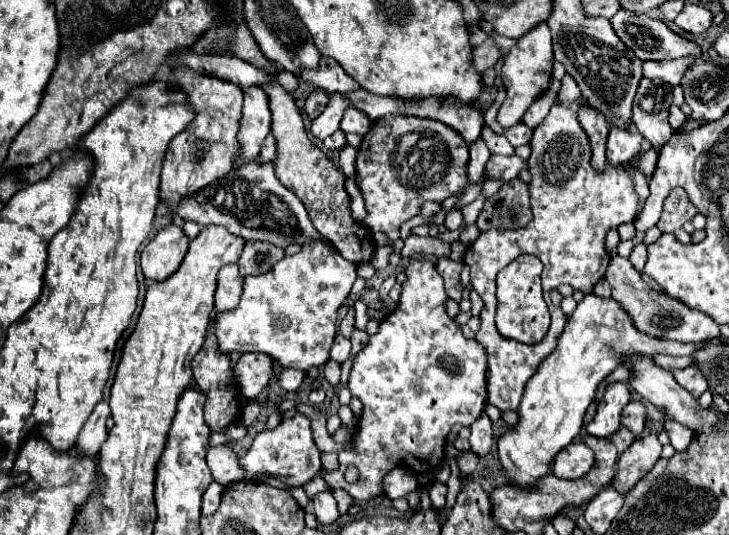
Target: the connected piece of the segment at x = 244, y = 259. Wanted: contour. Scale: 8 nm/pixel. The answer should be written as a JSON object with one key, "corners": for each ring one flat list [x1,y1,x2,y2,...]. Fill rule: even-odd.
{"corners":[[247,241,239,259,239,273,241,277,263,275,283,257,285,253,281,247,275,247,271,243,261,243,261,241]]}

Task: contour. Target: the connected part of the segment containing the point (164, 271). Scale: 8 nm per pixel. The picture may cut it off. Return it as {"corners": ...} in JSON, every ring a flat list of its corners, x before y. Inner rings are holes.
{"corners":[[167,225,161,229,141,253,141,269,149,281,169,279,181,265,189,247,189,239,177,225]]}

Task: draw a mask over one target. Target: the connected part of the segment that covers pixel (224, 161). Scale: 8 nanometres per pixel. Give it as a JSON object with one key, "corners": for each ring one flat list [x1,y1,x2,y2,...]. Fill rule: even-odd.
{"corners":[[185,65,175,67,169,83,179,85,189,95,191,107,197,111,197,117,191,121,191,125,171,141,163,161,159,197,161,203,173,211,181,199,197,195,197,191,229,173,239,149,237,131,243,107,243,91,227,81,219,81,211,75,201,75]]}

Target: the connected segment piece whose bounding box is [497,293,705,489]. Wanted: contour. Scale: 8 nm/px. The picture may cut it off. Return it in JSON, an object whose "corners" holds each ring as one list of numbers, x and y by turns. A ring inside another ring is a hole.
{"corners":[[585,295,579,303,577,309,573,311,573,315,567,319,565,331,559,337,557,349,541,363,541,367,537,369,537,373,533,375,533,379,529,379,527,387,525,387,525,395,521,399,521,407,517,411,519,421,517,425,503,433,501,439,497,441,499,447,499,461,501,467,505,471,505,481,517,487,533,487,535,481,543,475,549,473,551,461,555,459,555,455,573,441,573,437,579,433,579,429,583,427,583,415,587,411,587,407,591,405,591,401,595,399,595,391,597,391,597,383,601,379,605,379,621,361,621,355,625,353,643,353,643,355,655,355,655,353,663,353,663,355,691,355,693,351,699,351,701,347,705,347,705,343,677,343,671,339,653,339,653,337,645,337,643,333,639,333,633,327,631,317,619,307,617,301,613,299,603,299,597,295]]}

